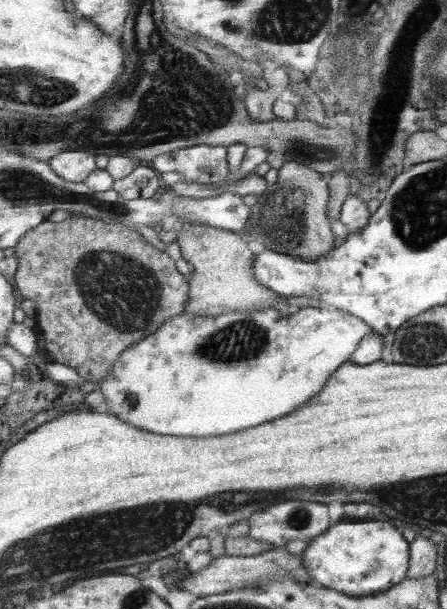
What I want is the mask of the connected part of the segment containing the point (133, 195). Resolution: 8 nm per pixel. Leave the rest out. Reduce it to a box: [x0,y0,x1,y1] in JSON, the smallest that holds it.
[113,163,160,200]

